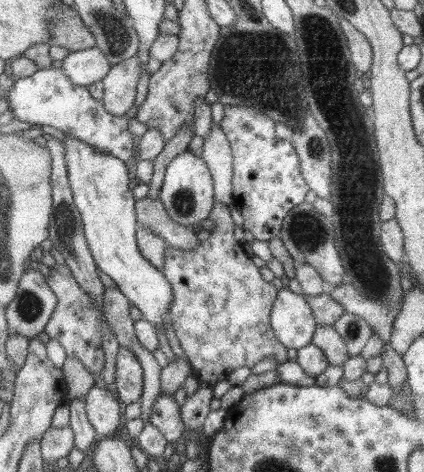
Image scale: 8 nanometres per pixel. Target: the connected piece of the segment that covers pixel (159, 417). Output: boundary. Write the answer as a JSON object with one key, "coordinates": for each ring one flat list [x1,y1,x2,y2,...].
{"coordinates":[[164,391,158,395,152,406,150,423,160,430,167,443,177,442,182,437,185,425,181,422,181,413,174,396]]}

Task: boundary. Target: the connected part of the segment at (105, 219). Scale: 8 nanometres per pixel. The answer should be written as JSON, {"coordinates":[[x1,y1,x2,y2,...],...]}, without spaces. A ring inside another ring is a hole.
{"coordinates":[[66,135,68,137,62,142,65,148,69,185,73,192,74,206,80,214,85,239,95,263,117,284,117,289,126,296,129,303,142,312,144,320,150,324,156,324,156,326,164,326,165,316,170,312,171,302,173,302,173,288,169,285,162,271,154,268,138,250,136,229,140,223,136,218,136,200,132,196,132,189,128,187,131,178,125,162,100,149,96,151,94,146,86,144,75,136]]}

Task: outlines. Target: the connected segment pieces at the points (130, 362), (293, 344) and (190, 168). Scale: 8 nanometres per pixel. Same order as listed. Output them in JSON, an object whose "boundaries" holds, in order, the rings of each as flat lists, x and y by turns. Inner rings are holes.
{"boundaries":[[[123,346,119,347,117,354,114,386,116,386,116,390,118,391,119,402,124,403,125,405,136,402,140,403,140,397,143,393,143,370,136,355]],[[286,285,277,290,270,313,275,337,287,348,302,348,311,343,317,324,305,294,296,294]],[[187,149,182,154,177,154,172,162,168,163,159,201,162,202,170,218,184,226,192,228,194,224,208,220,215,203,214,185,208,165,201,157,190,153]]]}

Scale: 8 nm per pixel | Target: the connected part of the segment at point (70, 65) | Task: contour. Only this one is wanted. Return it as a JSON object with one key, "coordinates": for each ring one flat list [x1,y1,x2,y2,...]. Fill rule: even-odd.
{"coordinates":[[95,46,71,51,62,61,61,70,70,82,86,87,108,75,111,66,106,57]]}

